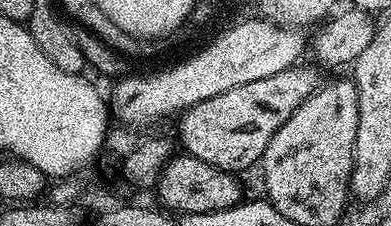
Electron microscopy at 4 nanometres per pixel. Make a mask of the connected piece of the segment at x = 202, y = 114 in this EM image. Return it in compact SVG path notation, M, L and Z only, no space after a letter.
M291 66L280 70L280 74L224 90L224 94L216 94L216 98L185 109L180 116L182 125L178 128L186 147L183 149L231 174L237 173L237 168L250 168L253 164L255 167L276 130L284 126L286 119L319 87L320 79L312 69L298 67Z

